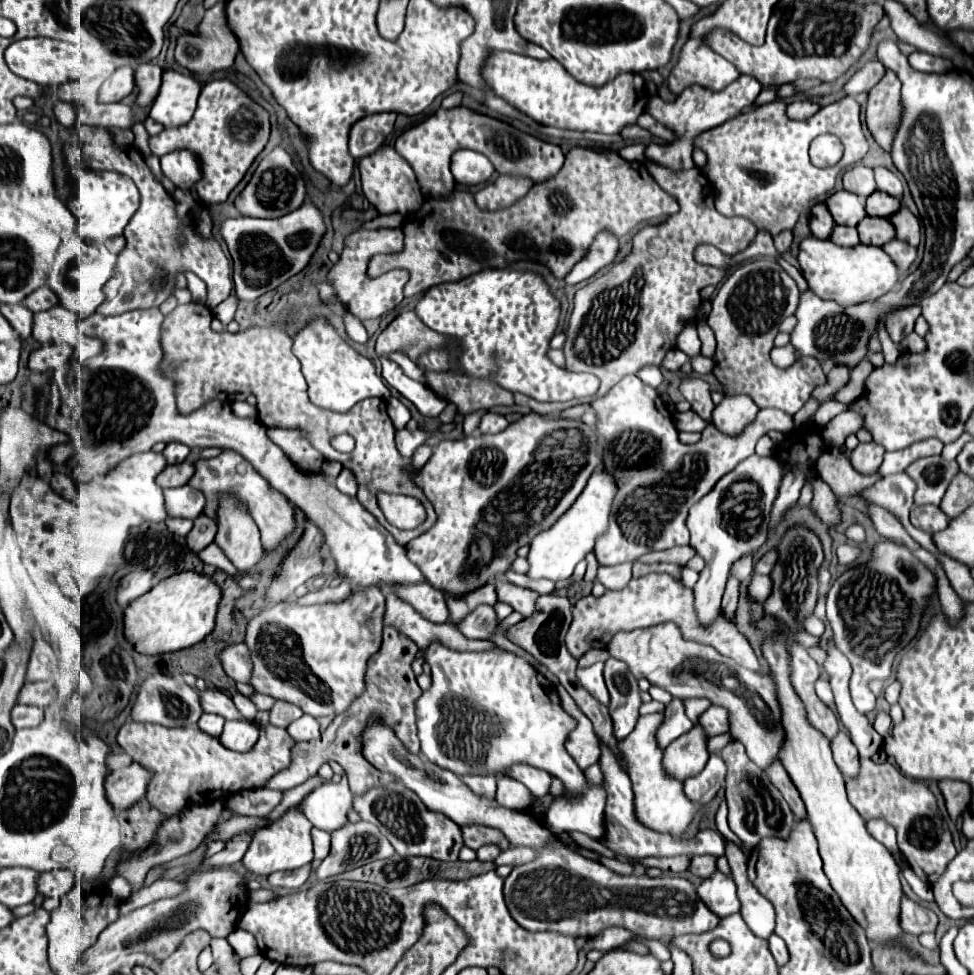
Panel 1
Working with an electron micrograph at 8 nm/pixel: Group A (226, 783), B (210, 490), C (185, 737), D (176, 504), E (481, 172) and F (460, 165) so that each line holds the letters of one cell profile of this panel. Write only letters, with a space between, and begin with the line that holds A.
A C
B
D
E F

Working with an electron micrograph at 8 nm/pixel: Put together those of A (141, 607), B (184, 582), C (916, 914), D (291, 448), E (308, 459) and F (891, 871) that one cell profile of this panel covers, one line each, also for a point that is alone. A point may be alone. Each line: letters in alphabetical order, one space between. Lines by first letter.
A B
C
D E
F

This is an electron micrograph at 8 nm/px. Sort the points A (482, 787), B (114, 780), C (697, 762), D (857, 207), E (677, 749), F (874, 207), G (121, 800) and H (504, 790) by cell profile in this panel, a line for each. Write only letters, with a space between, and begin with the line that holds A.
A
B G
C E
D
F
H

